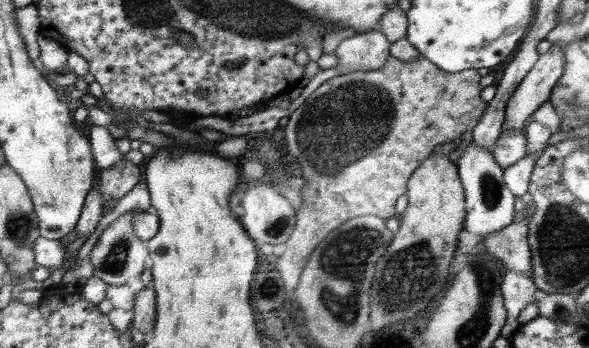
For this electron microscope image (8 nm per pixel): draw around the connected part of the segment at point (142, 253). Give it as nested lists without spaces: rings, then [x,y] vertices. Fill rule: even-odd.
[[[133,212],[121,214],[104,231],[90,252],[90,261],[94,265],[93,274],[106,284],[122,286],[138,278],[146,268],[149,252],[146,242],[140,240],[133,229]]]

